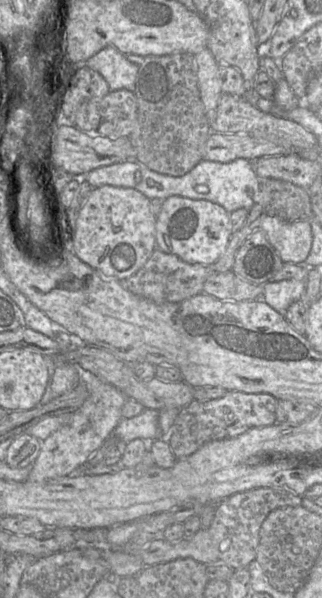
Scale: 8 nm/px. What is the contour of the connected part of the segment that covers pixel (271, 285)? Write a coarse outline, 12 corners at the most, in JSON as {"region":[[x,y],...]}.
{"region":[[305,280],[268,281],[262,300],[282,316],[302,299]]}

